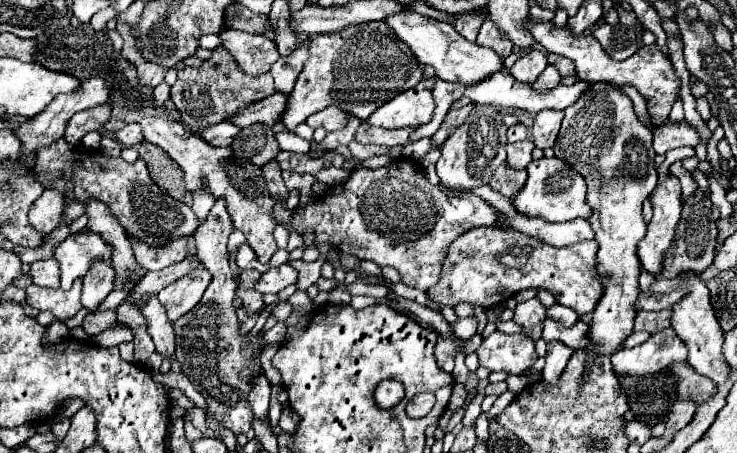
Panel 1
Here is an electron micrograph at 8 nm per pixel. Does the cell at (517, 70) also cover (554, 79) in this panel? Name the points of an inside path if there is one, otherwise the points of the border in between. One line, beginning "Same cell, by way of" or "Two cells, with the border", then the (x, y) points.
Two cells, with the border (532, 85), (534, 82), (536, 82), (536, 80), (538, 80), (538, 78), (542, 75), (542, 72), (544, 72), (544, 70), (549, 66), (549, 64)

